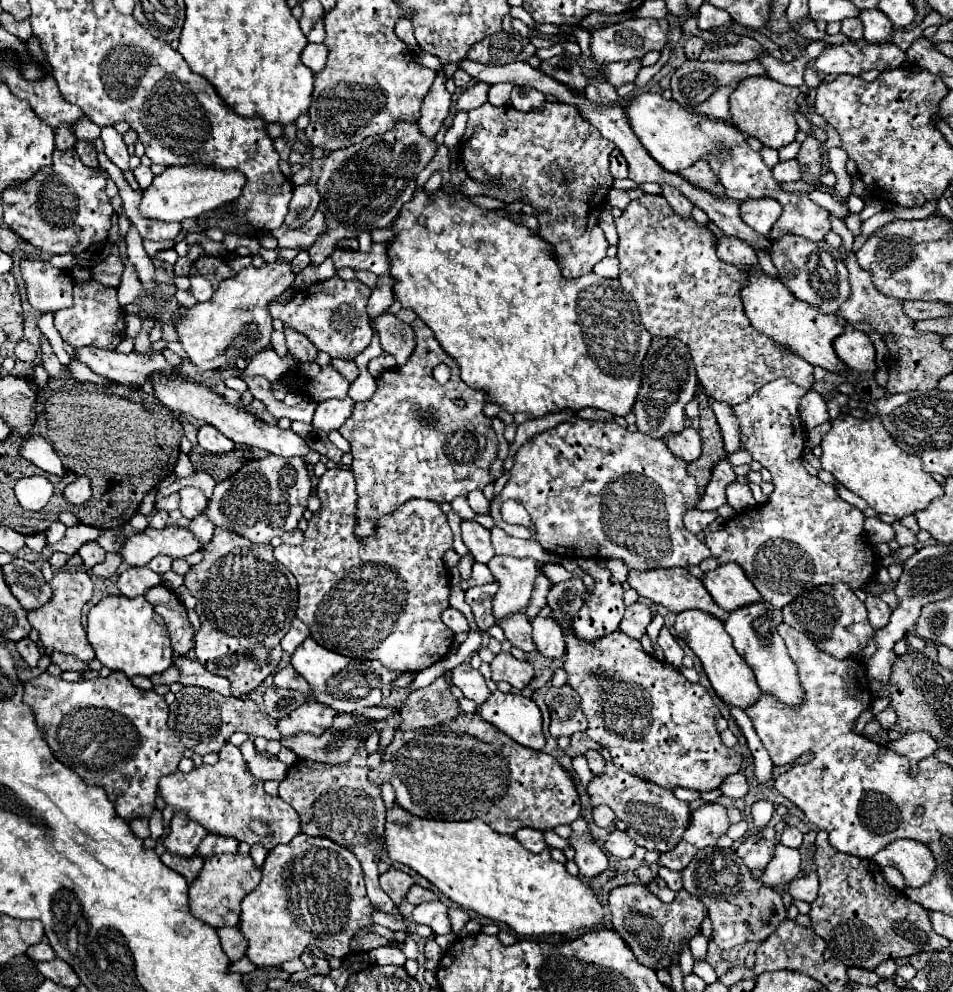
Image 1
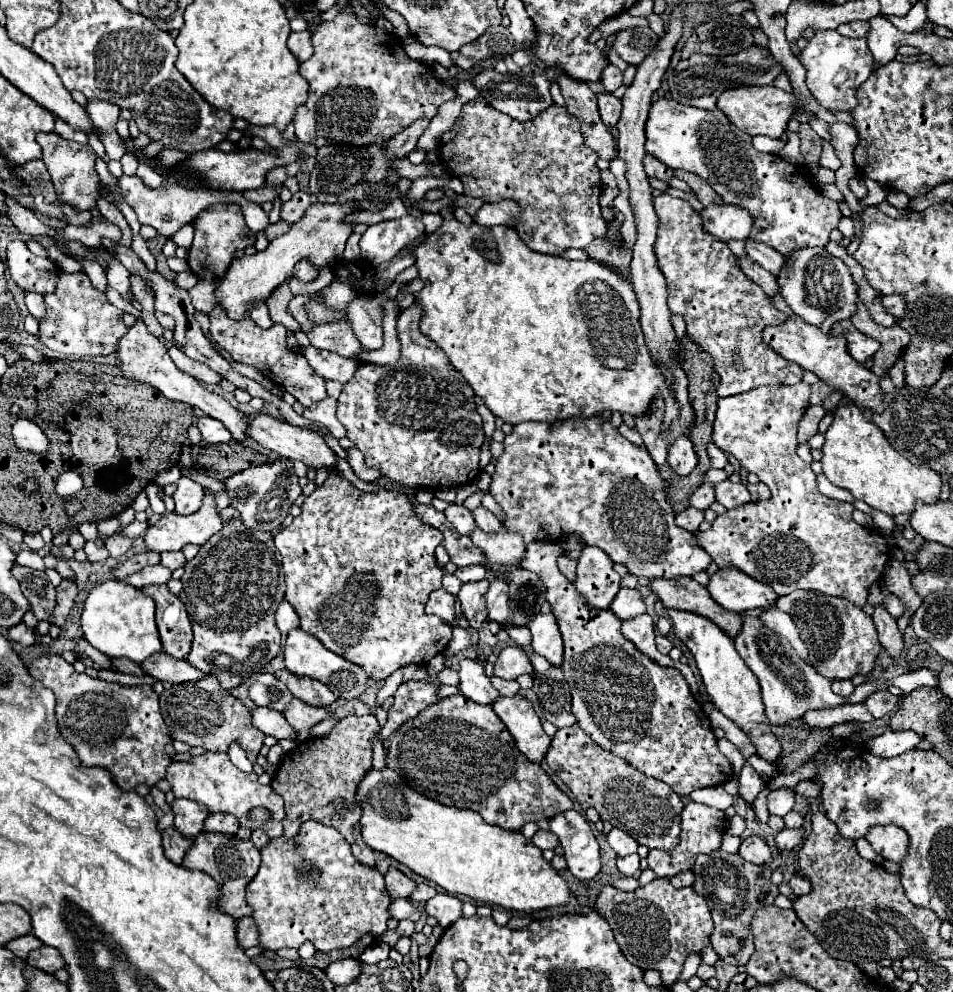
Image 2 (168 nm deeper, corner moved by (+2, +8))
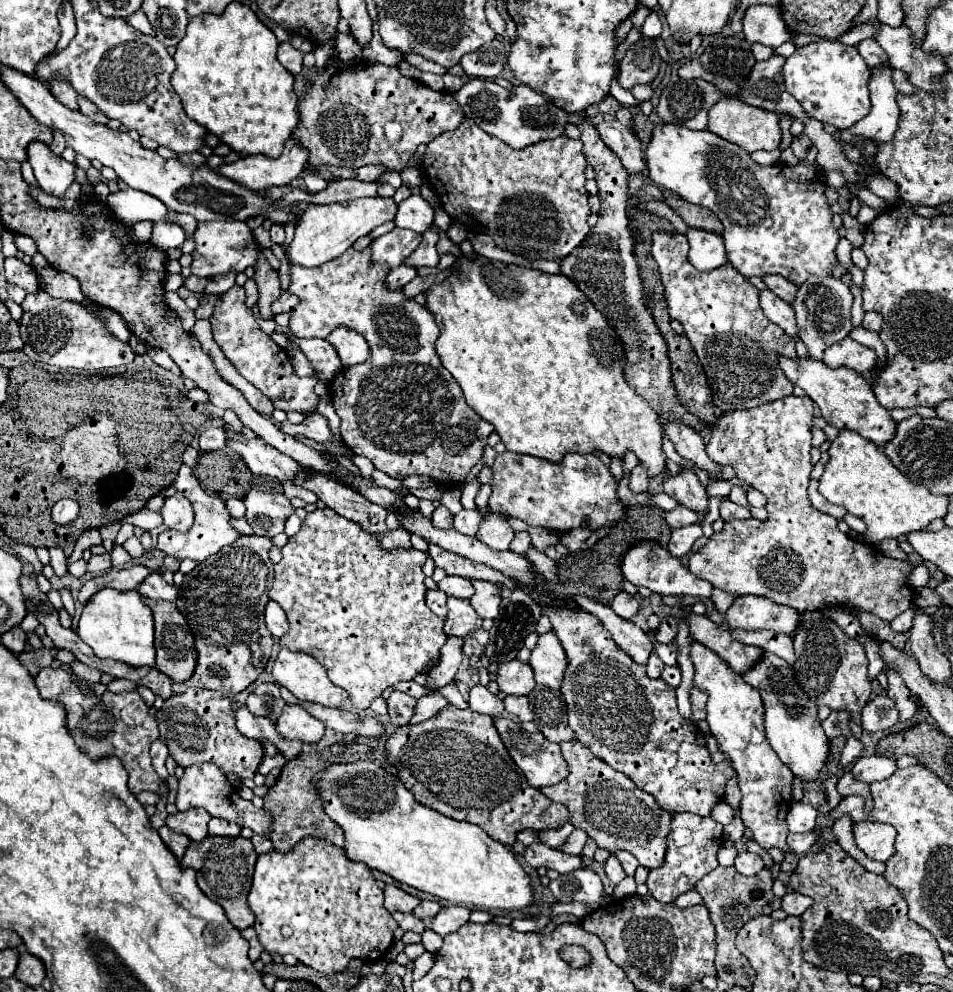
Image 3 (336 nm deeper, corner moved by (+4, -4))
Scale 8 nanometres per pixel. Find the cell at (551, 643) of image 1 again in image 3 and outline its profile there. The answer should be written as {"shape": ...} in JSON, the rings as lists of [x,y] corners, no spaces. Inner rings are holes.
{"shape":[[[552,631],[540,635],[538,645],[530,655],[530,665],[534,669],[536,683],[542,683],[550,689],[560,689],[564,671],[568,667],[568,659],[558,637]]]}

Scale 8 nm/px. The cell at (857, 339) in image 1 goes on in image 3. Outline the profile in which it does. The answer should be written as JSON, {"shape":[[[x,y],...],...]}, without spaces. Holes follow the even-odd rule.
{"shape":[[[844,337],[842,341],[838,341],[826,349],[824,363],[832,369],[848,367],[862,375],[876,367],[876,353],[870,347],[854,341],[852,337]]]}

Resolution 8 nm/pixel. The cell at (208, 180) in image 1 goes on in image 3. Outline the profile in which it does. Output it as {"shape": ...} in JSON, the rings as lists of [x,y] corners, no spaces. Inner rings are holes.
{"shape":[[[288,139],[284,153],[278,159],[248,155],[236,163],[222,165],[218,171],[252,191],[264,191],[268,187],[284,187],[292,183],[304,171],[306,163],[308,151],[294,139]]]}

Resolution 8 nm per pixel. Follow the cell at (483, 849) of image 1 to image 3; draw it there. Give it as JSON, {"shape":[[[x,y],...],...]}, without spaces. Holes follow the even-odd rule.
{"shape":[[[356,759],[352,763],[332,763],[328,769],[316,773],[312,787],[320,793],[328,817],[344,831],[344,851],[350,861],[362,861],[370,869],[382,871],[400,883],[406,883],[424,893],[446,899],[454,905],[472,905],[476,909],[524,909],[534,903],[530,877],[518,863],[516,855],[486,835],[472,823],[448,819],[430,807],[424,807],[402,785],[402,781],[378,763]]]}

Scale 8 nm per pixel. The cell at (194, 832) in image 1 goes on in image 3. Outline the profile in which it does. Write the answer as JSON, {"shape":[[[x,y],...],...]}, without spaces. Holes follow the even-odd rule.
{"shape":[[[196,807],[196,809],[188,809],[184,813],[168,815],[166,825],[176,833],[188,835],[192,841],[202,841],[208,835],[208,821],[210,821],[208,811]]]}

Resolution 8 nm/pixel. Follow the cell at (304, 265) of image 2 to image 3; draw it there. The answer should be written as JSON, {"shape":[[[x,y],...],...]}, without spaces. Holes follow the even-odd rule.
{"shape":[[[284,291],[284,295],[280,295],[280,299],[272,305],[272,313],[274,313],[274,315],[290,313],[296,305],[298,305],[298,297],[296,297],[296,295],[290,295],[288,291]]]}

